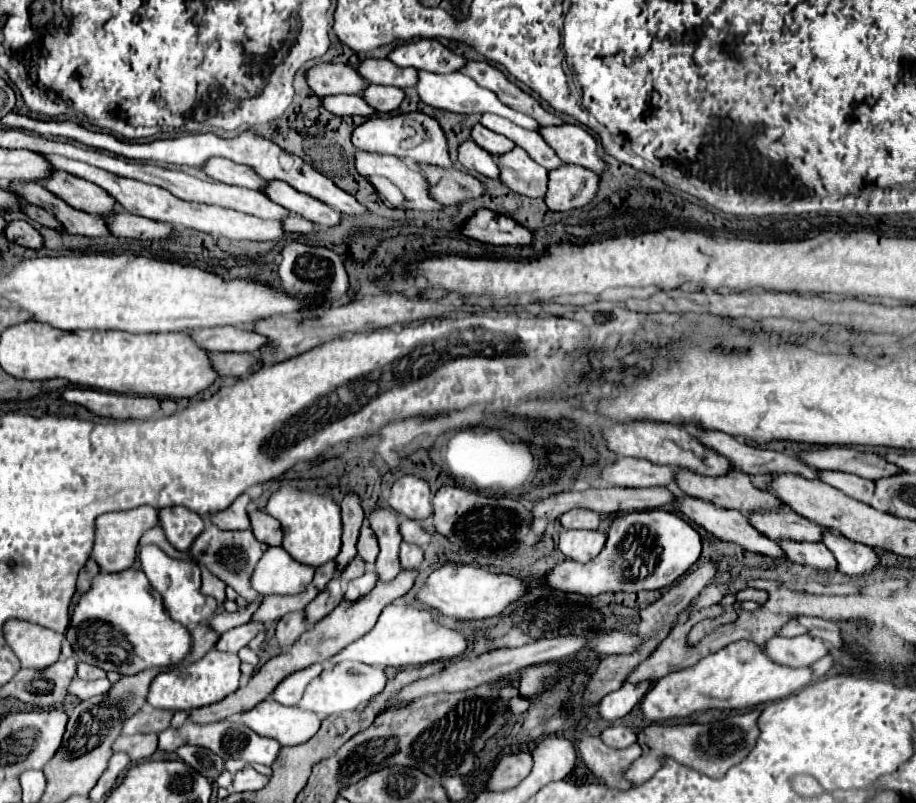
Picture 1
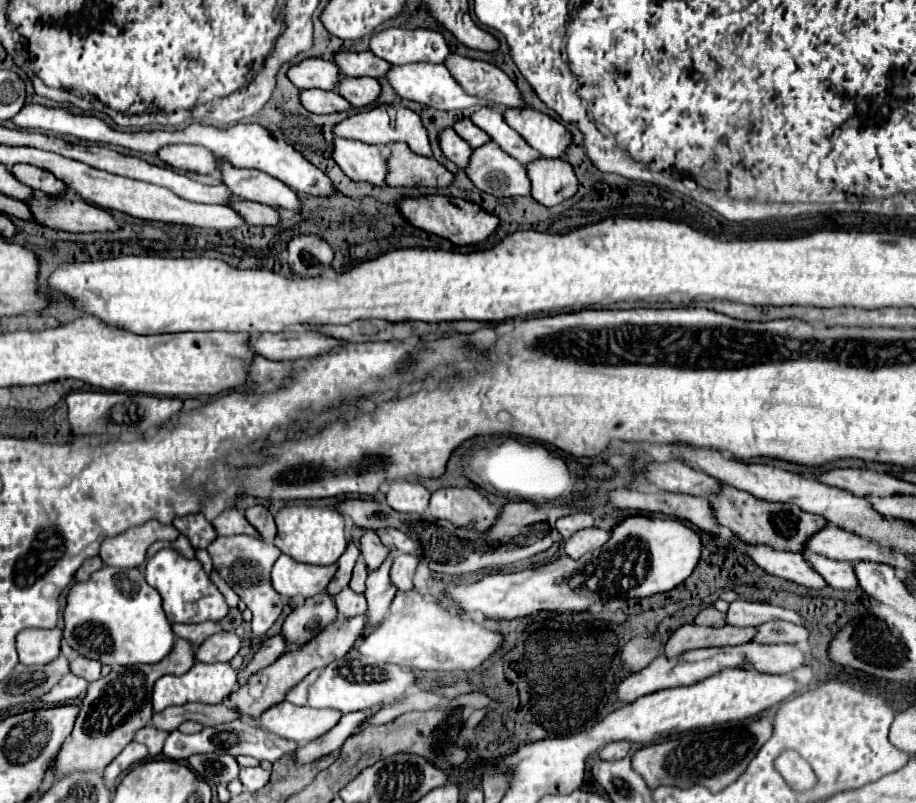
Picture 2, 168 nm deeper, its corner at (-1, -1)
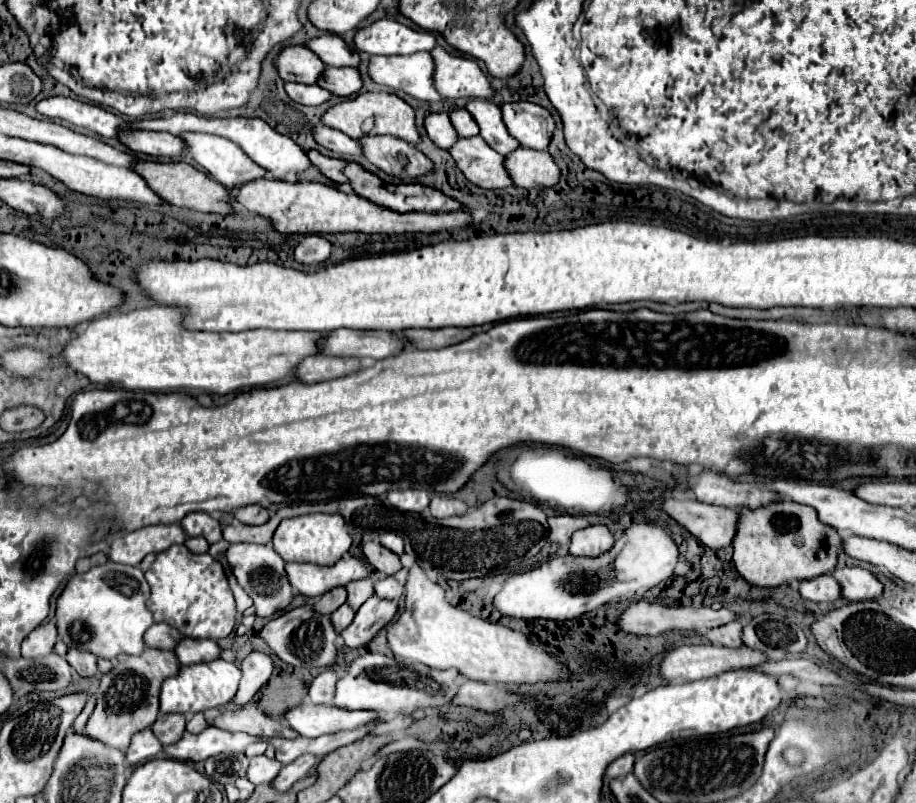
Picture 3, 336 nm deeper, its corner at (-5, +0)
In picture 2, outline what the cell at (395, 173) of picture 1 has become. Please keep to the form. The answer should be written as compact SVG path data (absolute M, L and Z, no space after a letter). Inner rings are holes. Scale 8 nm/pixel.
M335 136L333 158L351 180L371 182L377 186L385 184L387 158L381 154L379 146Z

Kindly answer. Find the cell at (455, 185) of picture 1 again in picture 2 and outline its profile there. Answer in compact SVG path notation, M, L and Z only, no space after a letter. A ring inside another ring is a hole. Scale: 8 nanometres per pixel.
M403 142L389 144L391 156L387 158L387 184L389 186L419 186L419 188L447 188L451 172L435 158L425 158L409 150Z

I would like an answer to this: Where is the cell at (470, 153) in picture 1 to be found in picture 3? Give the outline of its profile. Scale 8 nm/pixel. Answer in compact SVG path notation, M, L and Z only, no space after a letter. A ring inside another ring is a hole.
M433 113L425 119L425 129L429 139L439 145L441 149L451 149L451 145L455 145L455 141L459 139L459 135L455 133L449 115L447 113Z

